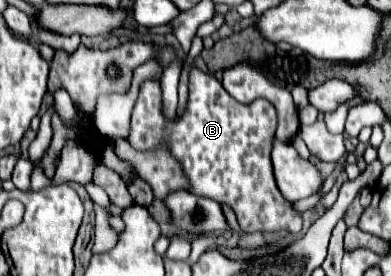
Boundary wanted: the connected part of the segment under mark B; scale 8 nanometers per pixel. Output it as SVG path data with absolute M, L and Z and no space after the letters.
M192 68L188 108L184 116L174 122L168 122L162 116L160 84L154 80L142 84L132 112L128 142L136 150L150 150L160 142L166 142L182 164L192 186L190 190L232 206L244 232L274 232L286 228L296 234L302 228L302 218L292 210L292 204L282 198L270 170L270 140L274 138L274 130L276 110L270 102L254 100L252 104L240 104L226 94L214 76Z

